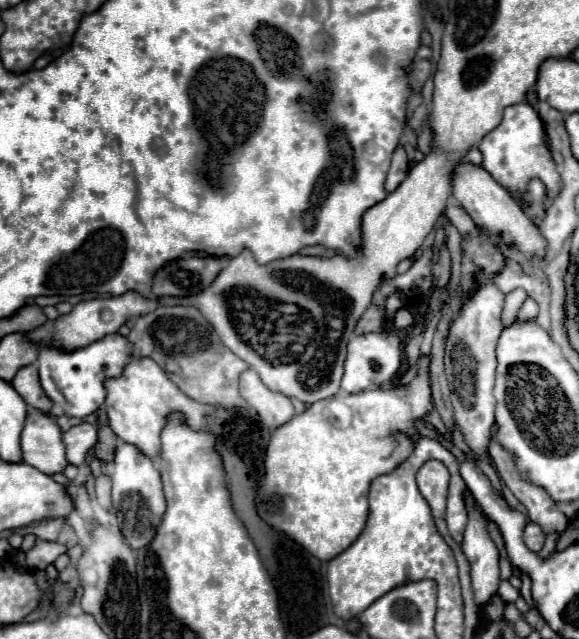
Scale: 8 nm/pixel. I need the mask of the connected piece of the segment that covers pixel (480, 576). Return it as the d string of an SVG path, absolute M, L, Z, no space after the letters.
M466 490L464 502L468 510L468 526L462 540L462 550L472 566L472 588L474 598L482 606L496 594L500 584L500 552L492 538L488 538L488 520L484 518L482 510L472 510L474 496Z

